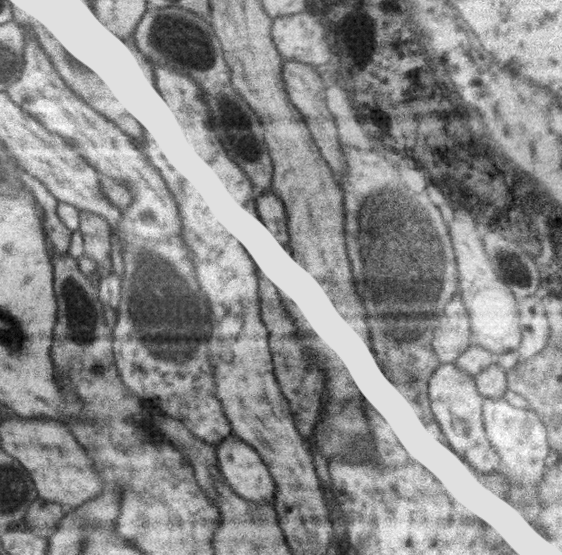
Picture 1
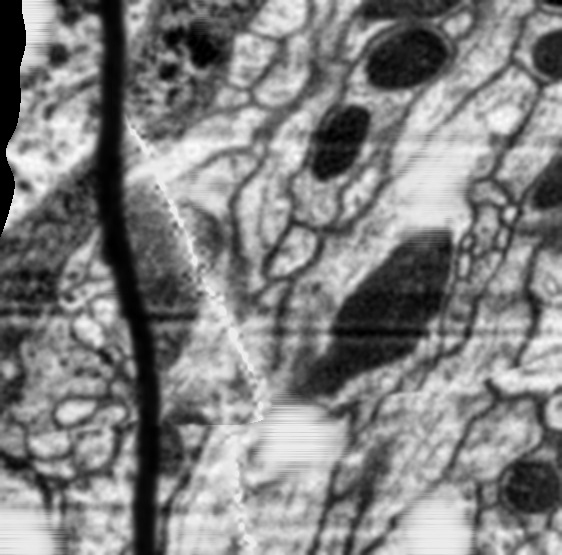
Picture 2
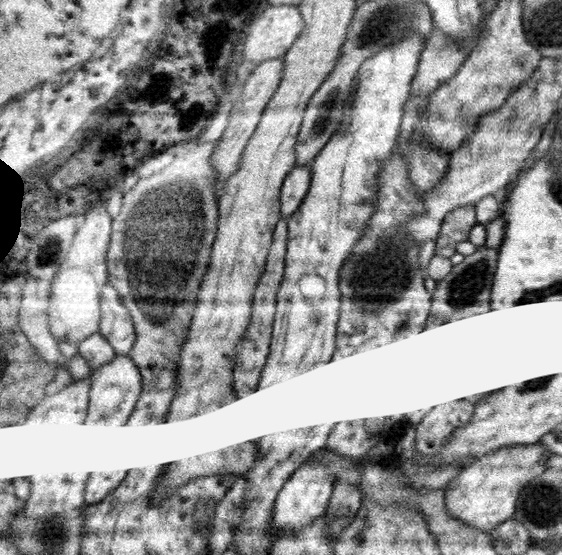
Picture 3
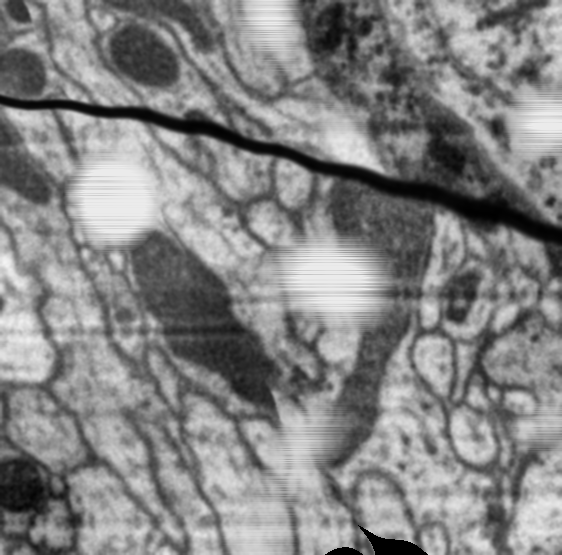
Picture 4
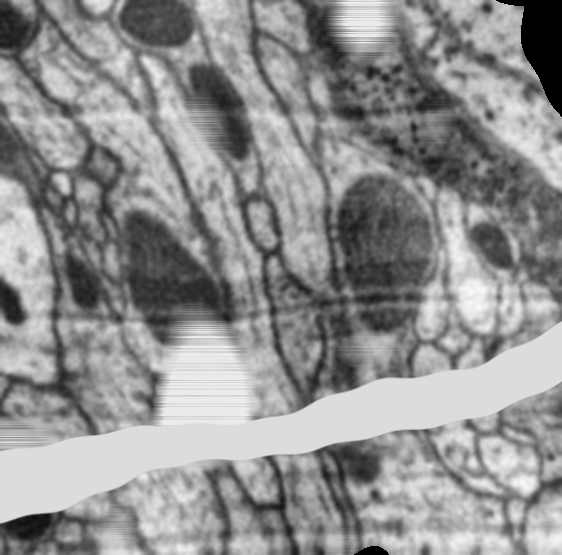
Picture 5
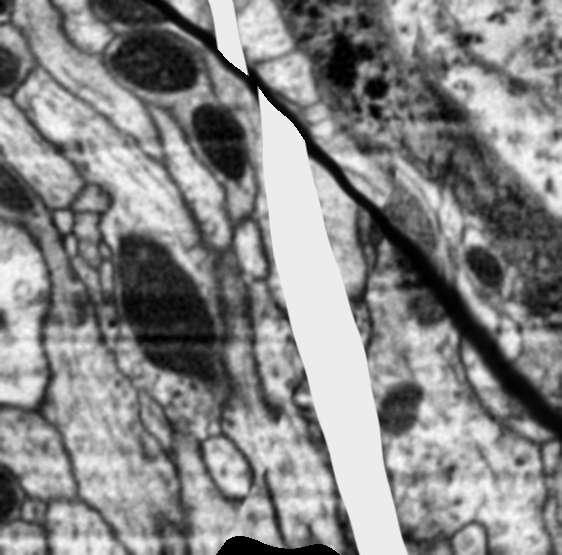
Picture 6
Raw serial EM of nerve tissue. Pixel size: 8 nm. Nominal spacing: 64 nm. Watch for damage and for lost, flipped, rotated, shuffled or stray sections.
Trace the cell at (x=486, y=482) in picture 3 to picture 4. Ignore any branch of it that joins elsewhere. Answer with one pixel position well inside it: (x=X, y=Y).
(x=35, y=422)

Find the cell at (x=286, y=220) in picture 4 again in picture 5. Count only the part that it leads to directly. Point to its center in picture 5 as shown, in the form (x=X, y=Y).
(x=261, y=222)

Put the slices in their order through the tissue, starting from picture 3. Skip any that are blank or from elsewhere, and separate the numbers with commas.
3, 1, 5, 6, 2, 4

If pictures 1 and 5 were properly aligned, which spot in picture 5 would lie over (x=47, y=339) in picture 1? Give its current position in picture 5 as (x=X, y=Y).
(x=54, y=317)

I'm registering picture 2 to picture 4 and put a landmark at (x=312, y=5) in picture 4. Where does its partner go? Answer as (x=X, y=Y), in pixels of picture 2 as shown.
(x=224, y=18)

